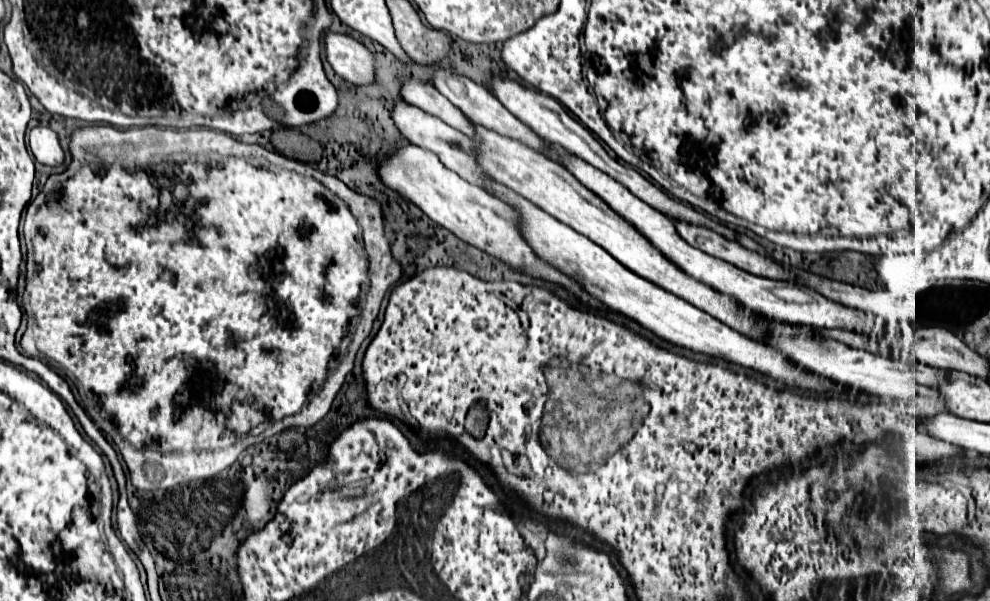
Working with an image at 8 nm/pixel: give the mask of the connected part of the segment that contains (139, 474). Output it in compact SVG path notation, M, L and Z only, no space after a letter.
M85 122L88 123L86 129L78 129L72 133L70 167L61 174L53 174L46 181L42 193L26 208L23 230L27 246L27 272L22 300L28 316L28 324L22 341L20 341L25 354L29 357L48 360L44 362L54 370L63 370L63 376L71 379L79 389L84 403L82 405L90 417L107 419L100 425L101 430L112 437L115 447L122 453L123 460L130 471L132 485L144 491L172 489L174 485L184 483L184 481L214 477L216 473L230 467L246 447L260 443L264 437L272 437L288 427L316 425L330 411L332 401L344 383L344 377L352 371L356 351L372 329L372 323L378 315L386 289L394 285L402 275L402 267L392 257L390 241L384 235L382 205L372 197L366 197L366 195L360 195L348 189L340 179L324 175L318 169L312 169L310 163L289 159L279 153L274 154L273 151L262 146L259 141L270 140L272 131L255 133L248 138L245 135L234 138L227 133L223 133L223 138L215 138L217 135L210 132L208 127L190 127L190 129L172 129L172 127L158 127L158 125L114 127L108 123Z

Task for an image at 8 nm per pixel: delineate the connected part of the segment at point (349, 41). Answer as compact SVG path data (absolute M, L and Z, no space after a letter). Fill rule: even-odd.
M326 33L326 53L334 71L352 85L372 85L376 63L372 51L350 35Z

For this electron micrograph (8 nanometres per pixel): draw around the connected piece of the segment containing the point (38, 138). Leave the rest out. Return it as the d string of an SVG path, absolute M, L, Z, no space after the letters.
M34 127L28 135L28 145L38 163L52 167L64 163L64 151L60 147L58 135L50 127Z

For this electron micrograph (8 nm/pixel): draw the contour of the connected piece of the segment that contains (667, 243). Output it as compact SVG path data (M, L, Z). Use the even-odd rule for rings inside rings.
M552 145L550 147L550 155L560 159L564 163L564 167L590 191L594 191L598 197L602 197L614 211L618 211L620 215L624 215L624 219L628 219L646 239L650 239L650 243L654 243L674 265L678 265L682 271L686 271L688 275L692 275L694 279L710 285L712 289L730 295L734 299L738 299L742 305L770 317L770 319L778 319L778 321L786 321L786 323L798 323L798 325L812 325L812 327L828 327L828 329L846 329L846 331L854 331L854 333L866 333L866 335L886 335L886 321L878 319L872 313L860 311L860 309L852 309L852 307L842 307L842 303L834 303L832 299L826 299L822 293L804 287L804 285L796 285L796 283L788 283L788 281L772 281L766 277L758 277L746 271L740 271L738 267L732 267L730 263L710 257L694 247L690 247L686 241L680 239L678 231L674 229L674 223L662 215L660 211L654 211L650 205L642 203L638 197L634 197L626 187L622 187L618 181L610 179L606 173L598 171L596 167L588 165L586 161L568 155L562 147Z

